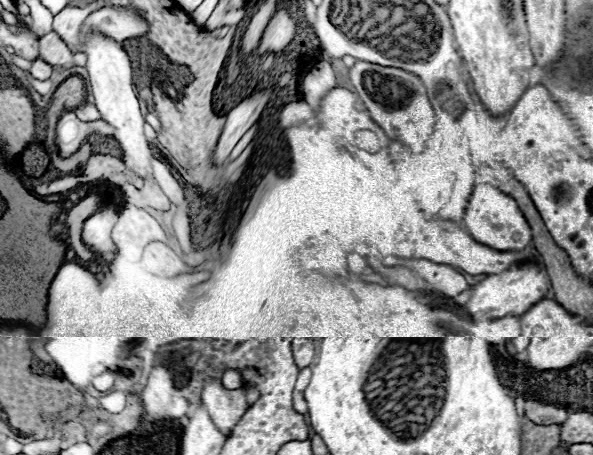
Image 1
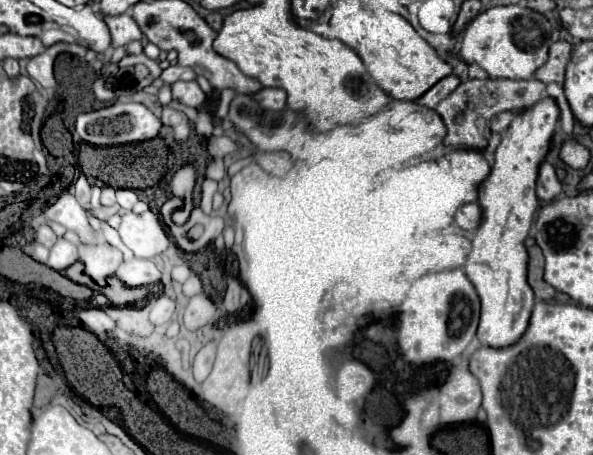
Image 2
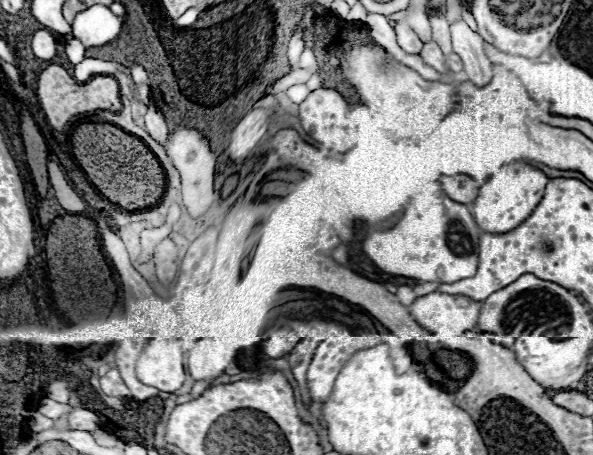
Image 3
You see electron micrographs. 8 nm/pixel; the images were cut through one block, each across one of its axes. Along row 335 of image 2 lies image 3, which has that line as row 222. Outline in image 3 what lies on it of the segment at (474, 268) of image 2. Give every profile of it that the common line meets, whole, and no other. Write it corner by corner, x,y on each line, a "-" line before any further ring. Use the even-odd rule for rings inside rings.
514,162
514,164
502,166
494,176
490,176
482,184
476,200
472,202
472,214
476,218
476,224
484,232
490,232
490,234
506,234
508,230
514,230
538,206
538,202
544,196
546,182
548,182
548,178
542,170
532,168
524,162

